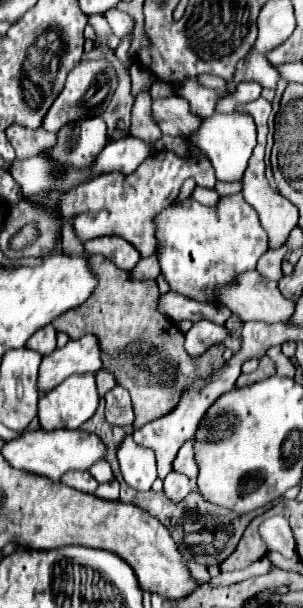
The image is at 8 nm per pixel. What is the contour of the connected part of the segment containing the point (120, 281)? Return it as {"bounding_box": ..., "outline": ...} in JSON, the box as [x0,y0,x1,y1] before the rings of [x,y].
{"bounding_box":[52,255,224,427],"outline":[[[92,255],[90,267],[100,279],[96,291],[82,307],[64,313],[52,325],[56,325],[58,331],[66,331],[68,337],[92,333],[100,339],[104,367],[114,373],[118,385],[130,391],[136,415],[134,427],[142,427],[144,423],[172,411],[186,385],[220,369],[224,365],[224,345],[212,345],[204,355],[190,357],[184,351],[184,333],[170,319],[164,319],[156,307],[156,279],[128,281],[128,271],[118,269],[102,255]]]}

